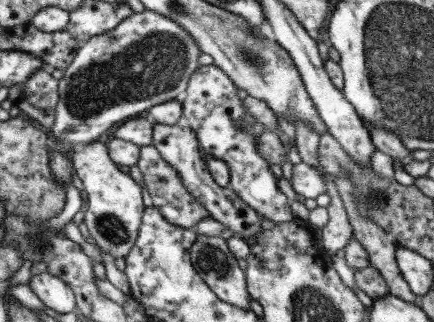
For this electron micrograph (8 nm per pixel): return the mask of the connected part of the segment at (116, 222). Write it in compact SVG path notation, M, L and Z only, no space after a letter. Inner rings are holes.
M99 140L88 145L75 145L71 149L70 160L84 190L84 194L82 195L84 198L83 223L88 228L89 241L114 259L126 258L126 255L130 252L132 246L134 246L144 211L140 187L128 174L120 172L119 168L116 167L116 163L108 157L105 144L102 144Z

